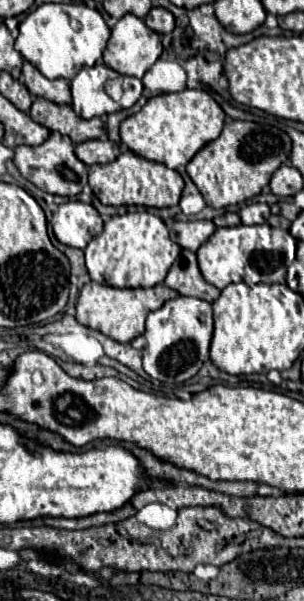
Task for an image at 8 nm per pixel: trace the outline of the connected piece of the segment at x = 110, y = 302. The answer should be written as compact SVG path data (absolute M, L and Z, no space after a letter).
M96 282L84 284L84 288L78 294L76 300L76 320L82 326L100 330L108 338L114 338L116 342L130 342L136 336L144 332L144 320L148 312L158 310L166 300L176 298L176 292L164 284L152 286L152 288L112 288Z

